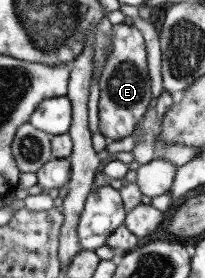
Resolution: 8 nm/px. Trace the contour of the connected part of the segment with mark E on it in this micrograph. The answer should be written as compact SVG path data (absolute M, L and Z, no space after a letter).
M111 26L112 50L97 78L99 97L97 104L98 128L104 138L122 140L132 135L136 122L143 116L150 102L150 79L146 68L146 51L142 35L134 26Z

